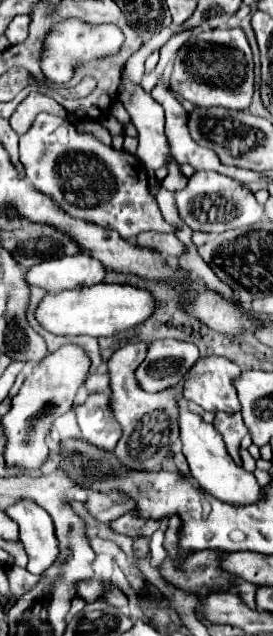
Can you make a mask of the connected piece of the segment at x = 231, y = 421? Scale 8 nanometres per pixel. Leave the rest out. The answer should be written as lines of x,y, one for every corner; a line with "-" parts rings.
216,413
214,427
224,437
224,443
228,447
228,453
234,459
234,463
236,465
242,465
242,461
240,461
240,441
248,433
248,429
246,429
246,425
242,421
242,415
240,413
234,413
234,415

